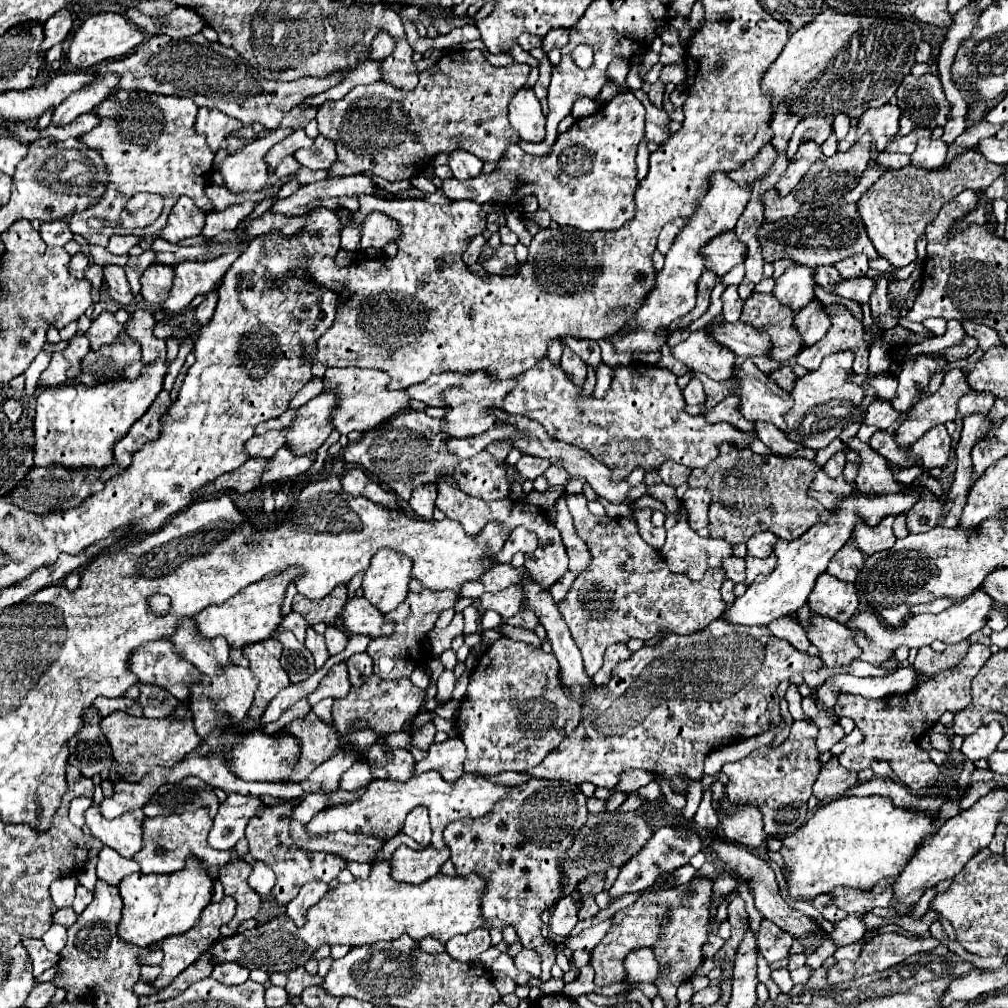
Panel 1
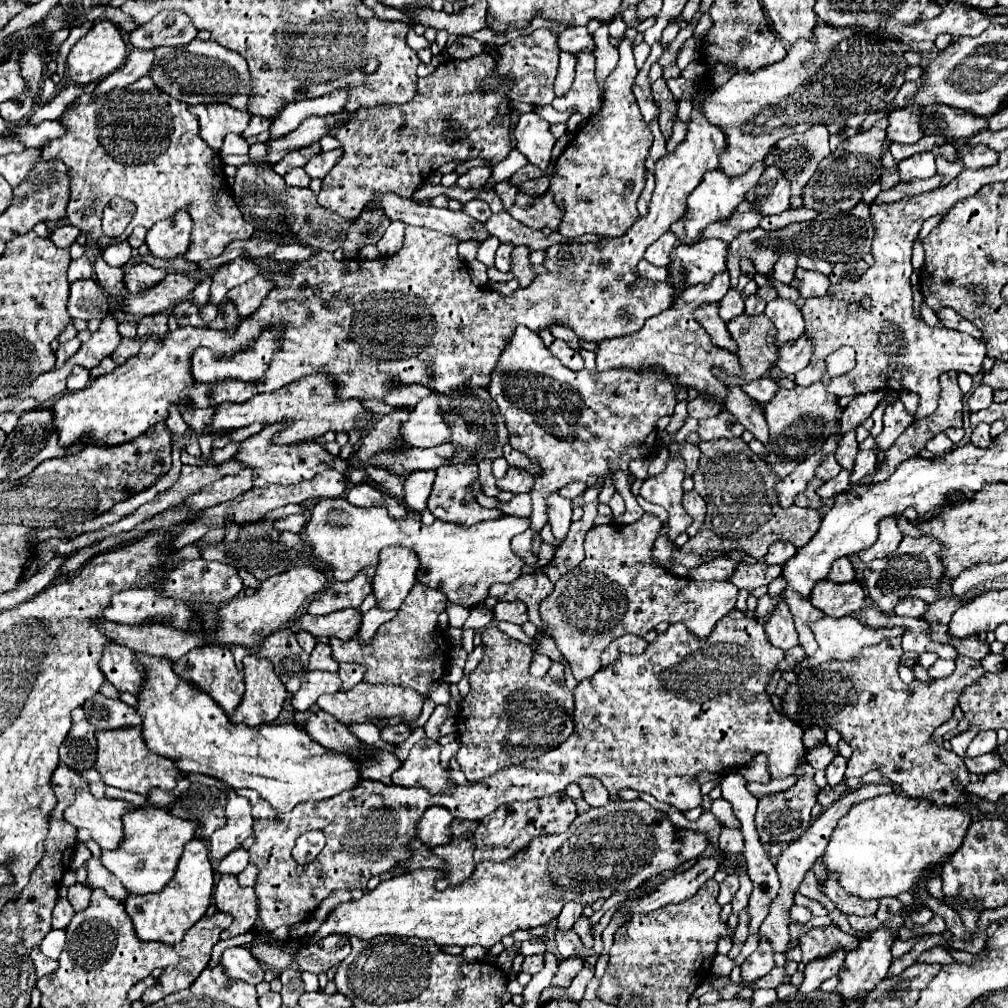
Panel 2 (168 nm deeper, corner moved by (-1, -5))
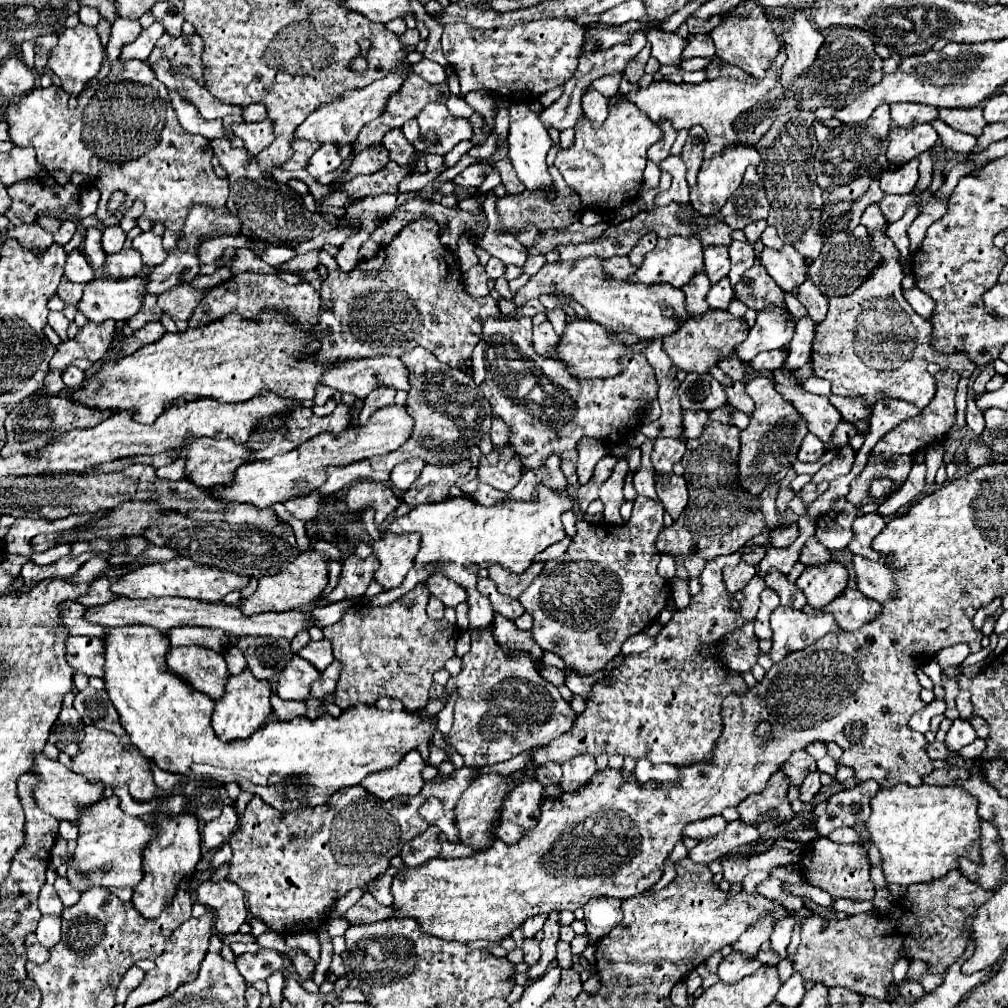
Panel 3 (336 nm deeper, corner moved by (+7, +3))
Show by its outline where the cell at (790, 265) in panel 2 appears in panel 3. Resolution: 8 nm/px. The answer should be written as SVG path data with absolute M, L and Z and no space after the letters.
M767 226L765 232L761 234L761 242L769 248L775 248L775 250L781 250L783 248L783 240L777 236L777 230L773 226Z

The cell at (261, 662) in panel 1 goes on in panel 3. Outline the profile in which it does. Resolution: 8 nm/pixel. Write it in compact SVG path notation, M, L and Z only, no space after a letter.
M245 668L237 676L229 676L227 682L227 692L223 700L215 702L215 712L213 712L213 730L221 740L237 740L237 738L247 738L251 736L257 728L261 728L269 716L271 704L271 682L269 680L259 680L253 676L249 668Z

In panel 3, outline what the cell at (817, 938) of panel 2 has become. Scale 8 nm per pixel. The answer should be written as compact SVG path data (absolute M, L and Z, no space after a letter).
M951 870L939 880L909 886L907 896L897 904L897 910L891 910L887 916L879 916L871 910L847 916L839 922L829 922L815 914L802 926L793 968L799 970L805 980L851 988L853 992L885 1000L887 984L893 980L891 966L895 958L923 958L929 962L933 974L943 974L969 942L971 934L965 926L967 918L975 916L977 908L991 896L993 892L979 888L959 870Z

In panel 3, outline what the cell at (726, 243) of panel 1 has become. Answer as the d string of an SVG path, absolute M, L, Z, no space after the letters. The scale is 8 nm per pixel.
M671 236L667 240L659 238L657 246L647 252L643 264L631 278L631 282L659 284L669 282L675 288L683 288L693 280L697 272L705 268L703 246L699 238Z

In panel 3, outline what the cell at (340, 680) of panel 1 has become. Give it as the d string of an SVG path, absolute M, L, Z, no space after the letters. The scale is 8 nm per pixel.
M295 656L287 668L279 674L277 696L281 700L307 700L311 692L311 684L321 676L317 668L313 668L307 660Z

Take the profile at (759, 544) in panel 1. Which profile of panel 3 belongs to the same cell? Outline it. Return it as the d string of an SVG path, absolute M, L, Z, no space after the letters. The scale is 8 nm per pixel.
M793 522L791 528L775 528L773 532L769 532L769 538L771 538L771 546L787 548L797 538L797 524Z

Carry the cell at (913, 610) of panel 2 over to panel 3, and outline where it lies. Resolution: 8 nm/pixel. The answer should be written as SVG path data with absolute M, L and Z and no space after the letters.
M853 556L853 566L857 574L857 588L865 596L877 600L879 604L893 600L897 592L895 576L887 566L883 566L883 562L871 562L863 556Z

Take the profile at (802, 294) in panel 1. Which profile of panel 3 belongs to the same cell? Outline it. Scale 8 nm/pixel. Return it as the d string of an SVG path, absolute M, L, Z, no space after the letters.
M775 304L765 306L761 312L757 312L757 322L747 340L739 344L737 358L749 362L763 350L787 346L795 334L795 324L797 320L787 308L779 308Z

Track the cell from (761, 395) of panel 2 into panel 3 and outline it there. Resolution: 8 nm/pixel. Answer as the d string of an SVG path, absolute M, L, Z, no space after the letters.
M737 356L735 358L727 358L727 360L721 360L719 362L719 368L733 380L743 380L745 378L745 372L747 372L747 366L745 362L741 362Z

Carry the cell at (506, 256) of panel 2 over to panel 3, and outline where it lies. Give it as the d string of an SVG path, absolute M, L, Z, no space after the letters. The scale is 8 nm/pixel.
M491 258L489 262L487 262L487 266L485 266L485 270L487 270L487 274L489 274L489 278L499 278L499 276L503 276L505 274L505 264L499 260L499 258Z

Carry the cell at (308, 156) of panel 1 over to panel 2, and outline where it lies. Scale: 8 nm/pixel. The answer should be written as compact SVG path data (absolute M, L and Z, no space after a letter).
M331 150L331 152L321 152L321 154L317 154L317 156L313 156L309 162L307 162L307 166L305 166L305 172L309 174L309 178L319 178L319 180L323 180L329 172L331 172L331 168L339 162L339 156L341 156L343 152L341 150Z

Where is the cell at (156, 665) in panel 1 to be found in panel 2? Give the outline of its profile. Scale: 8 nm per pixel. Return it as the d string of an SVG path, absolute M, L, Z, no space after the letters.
M107 644L103 648L101 656L101 668L107 676L107 682L111 682L119 692L137 694L143 684L143 668L135 664L135 652L117 644Z

